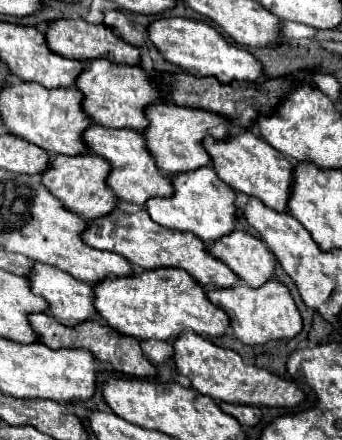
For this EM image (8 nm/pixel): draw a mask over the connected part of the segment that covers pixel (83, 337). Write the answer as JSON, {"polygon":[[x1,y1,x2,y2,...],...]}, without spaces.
{"polygon":[[31,314,29,316,33,330,41,336,41,342,47,344,49,348,85,348,91,354,95,354,97,360,111,364,117,372,129,374,129,376,137,376,137,378,155,378,157,370,155,366,151,366,151,362,145,358,143,350,141,350,141,342,133,336,125,336,119,334,117,330,113,330,111,326,105,326,103,322,91,320,91,322,83,322,79,326,67,328,63,324,59,324,55,318,47,316,47,314]]}

